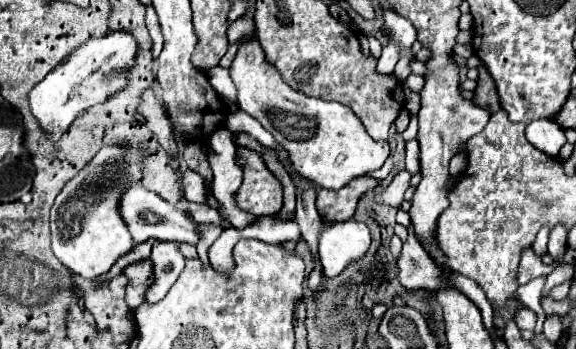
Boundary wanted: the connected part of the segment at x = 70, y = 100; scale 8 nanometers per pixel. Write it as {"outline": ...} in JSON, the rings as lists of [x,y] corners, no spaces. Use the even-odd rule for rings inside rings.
{"outline":[[[111,31],[103,37],[89,39],[73,49],[43,81],[39,81],[29,93],[31,113],[37,117],[39,125],[51,133],[51,139],[57,141],[61,131],[67,131],[69,125],[89,107],[103,103],[117,91],[127,87],[129,71],[137,61],[139,43],[131,31]]]}

